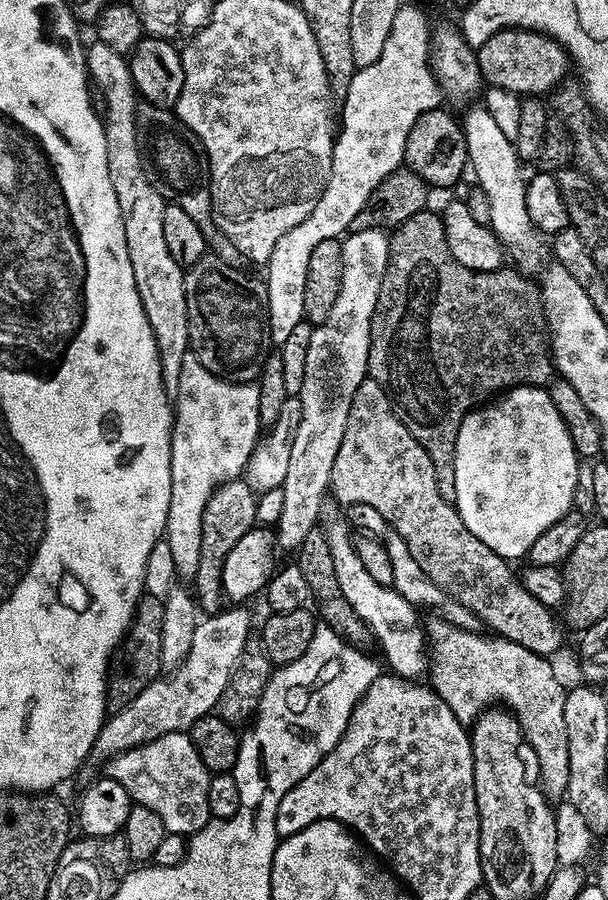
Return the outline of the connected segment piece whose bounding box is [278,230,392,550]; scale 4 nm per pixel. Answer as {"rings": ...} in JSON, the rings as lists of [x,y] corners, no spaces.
{"rings":[[[366,230],[352,232],[343,241],[343,246],[344,269],[338,302],[334,302],[330,318],[326,318],[326,322],[319,325],[310,338],[306,382],[298,397],[302,406],[302,422],[296,431],[290,454],[290,470],[283,487],[285,498],[278,504],[278,544],[281,549],[299,550],[309,534],[317,531],[322,520],[324,494],[329,493],[334,462],[338,462],[338,450],[342,450],[342,438],[346,438],[354,394],[358,394],[358,386],[369,379],[372,323],[378,310],[378,298],[382,294],[382,282],[386,278],[392,242],[387,231]]]}

